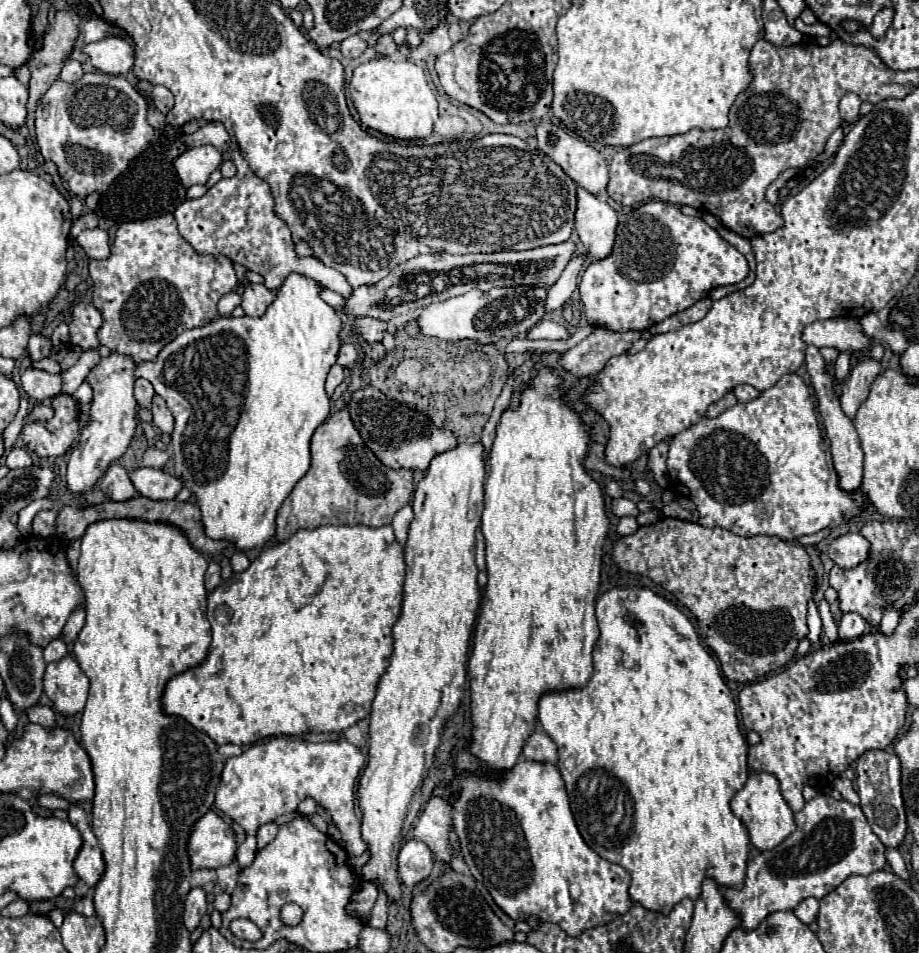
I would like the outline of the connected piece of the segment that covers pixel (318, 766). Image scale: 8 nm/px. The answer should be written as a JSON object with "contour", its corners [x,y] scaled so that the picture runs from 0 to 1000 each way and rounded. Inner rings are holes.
{"contour":[[[298,773],[287,780],[270,784],[263,792],[244,799],[239,824],[235,828],[233,845],[252,861],[257,861],[268,876],[296,864],[303,855],[320,853],[324,843],[339,836],[348,843],[361,861],[372,872],[379,897],[394,897],[400,887],[392,876],[392,859],[385,853],[385,830],[396,807],[396,792],[374,773],[357,780],[337,780],[318,773]]]}

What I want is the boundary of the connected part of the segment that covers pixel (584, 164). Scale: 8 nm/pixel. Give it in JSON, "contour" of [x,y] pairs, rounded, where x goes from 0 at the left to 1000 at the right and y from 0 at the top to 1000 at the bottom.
{"contour":[[[590,127],[583,133],[583,148],[585,148],[585,156],[592,158],[603,171],[607,171],[614,177],[614,182],[618,186],[622,186],[631,196],[635,196],[644,205],[659,203],[659,196],[662,196],[662,190],[664,190],[664,186],[662,186],[662,173],[659,173],[657,165],[646,154],[642,154],[635,146],[620,142],[609,129]]]}

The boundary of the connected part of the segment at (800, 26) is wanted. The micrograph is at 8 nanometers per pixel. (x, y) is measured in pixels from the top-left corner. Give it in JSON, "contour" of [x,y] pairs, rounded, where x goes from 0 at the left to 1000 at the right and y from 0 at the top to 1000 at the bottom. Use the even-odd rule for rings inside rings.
{"contour":[[[866,20],[866,30],[875,37],[881,37],[881,39],[901,39],[903,37],[903,30],[897,26],[897,24],[886,24],[886,26],[875,26],[871,20]]]}

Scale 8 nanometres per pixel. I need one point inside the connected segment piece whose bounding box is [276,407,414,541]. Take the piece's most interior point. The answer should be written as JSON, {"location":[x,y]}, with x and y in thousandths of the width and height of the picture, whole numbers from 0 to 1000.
{"location":[403,518]}

